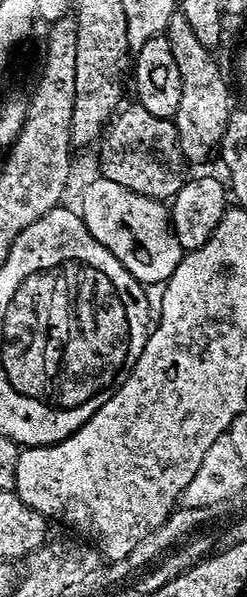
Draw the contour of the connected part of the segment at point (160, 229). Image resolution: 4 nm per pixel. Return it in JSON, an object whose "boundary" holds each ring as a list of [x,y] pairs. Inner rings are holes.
{"boundary":[[[95,178],[83,192],[81,215],[93,238],[111,251],[127,273],[144,286],[162,285],[184,258],[185,250],[171,231],[168,205],[162,200],[142,196],[125,186],[117,186],[117,182]]]}

